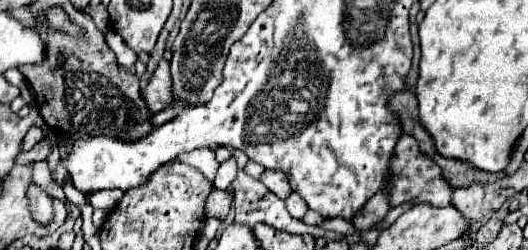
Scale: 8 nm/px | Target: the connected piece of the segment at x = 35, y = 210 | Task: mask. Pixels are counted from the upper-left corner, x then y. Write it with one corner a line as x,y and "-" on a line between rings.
31,185
29,191
29,203
31,203
31,213
33,219
39,223
49,223
53,219
53,209
51,209
51,195
45,193
41,187

